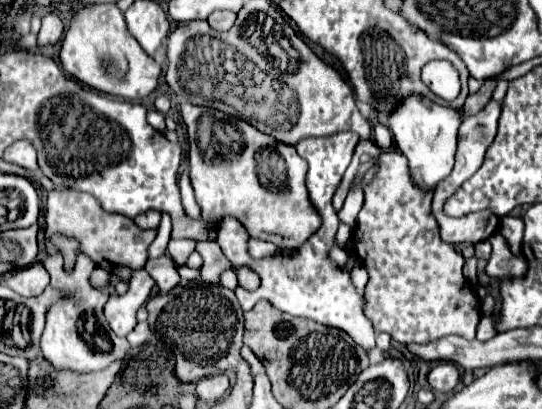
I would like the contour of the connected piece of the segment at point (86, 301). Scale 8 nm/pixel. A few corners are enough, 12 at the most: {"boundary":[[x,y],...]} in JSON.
{"boundary":[[78,255],[71,275],[47,256],[51,304],[41,336],[55,368],[103,370],[129,350],[103,318],[109,296],[90,286]]}

